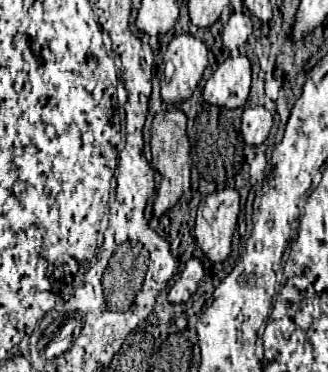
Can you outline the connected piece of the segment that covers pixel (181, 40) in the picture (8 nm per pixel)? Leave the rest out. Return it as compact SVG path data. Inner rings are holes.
M189 33L175 35L165 53L167 61L173 61L175 73L161 87L161 97L167 103L187 99L203 77L207 67L207 47L199 37Z

